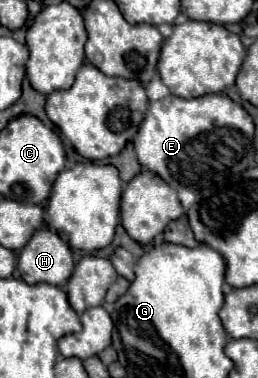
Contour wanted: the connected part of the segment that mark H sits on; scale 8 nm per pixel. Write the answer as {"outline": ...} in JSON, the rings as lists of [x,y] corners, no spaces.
{"outline":[[[40,229],[40,231],[36,231],[36,235],[32,235],[32,239],[28,241],[28,245],[18,255],[18,269],[20,269],[22,279],[26,283],[52,283],[56,287],[64,287],[66,281],[68,281],[68,277],[72,275],[72,269],[74,269],[72,251],[56,235],[56,231],[52,231],[52,229]]]}

